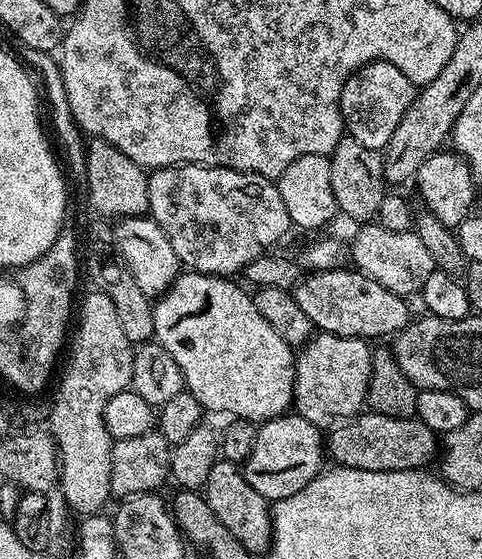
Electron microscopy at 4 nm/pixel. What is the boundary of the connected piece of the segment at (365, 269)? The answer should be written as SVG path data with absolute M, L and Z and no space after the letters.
M364 222L357 228L360 229L357 230L352 244L350 240L351 263L355 271L374 278L378 286L386 286L386 290L406 297L421 291L426 278L430 278L430 274L437 271L429 251L422 246L422 240L416 236L415 231L394 234L394 230L386 230L375 222Z

